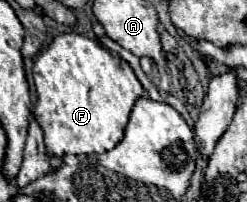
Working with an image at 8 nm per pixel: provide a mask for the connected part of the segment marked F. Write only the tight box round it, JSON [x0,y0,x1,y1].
[33,33,143,157]

